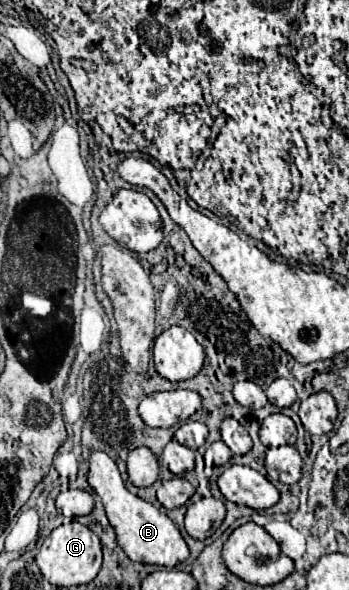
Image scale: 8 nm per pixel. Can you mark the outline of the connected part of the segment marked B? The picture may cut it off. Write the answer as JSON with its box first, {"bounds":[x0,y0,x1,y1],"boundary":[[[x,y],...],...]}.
{"bounds":[88,452,190,568],"boundary":[[[92,452],[88,484],[94,488],[94,492],[102,500],[102,504],[106,508],[106,516],[116,532],[118,544],[122,546],[122,550],[126,552],[126,556],[130,560],[144,562],[144,564],[158,564],[164,568],[174,568],[190,556],[188,546],[186,546],[180,530],[176,528],[176,524],[164,512],[154,508],[150,502],[146,502],[126,490],[122,476],[118,472],[118,466],[108,454]]]}

